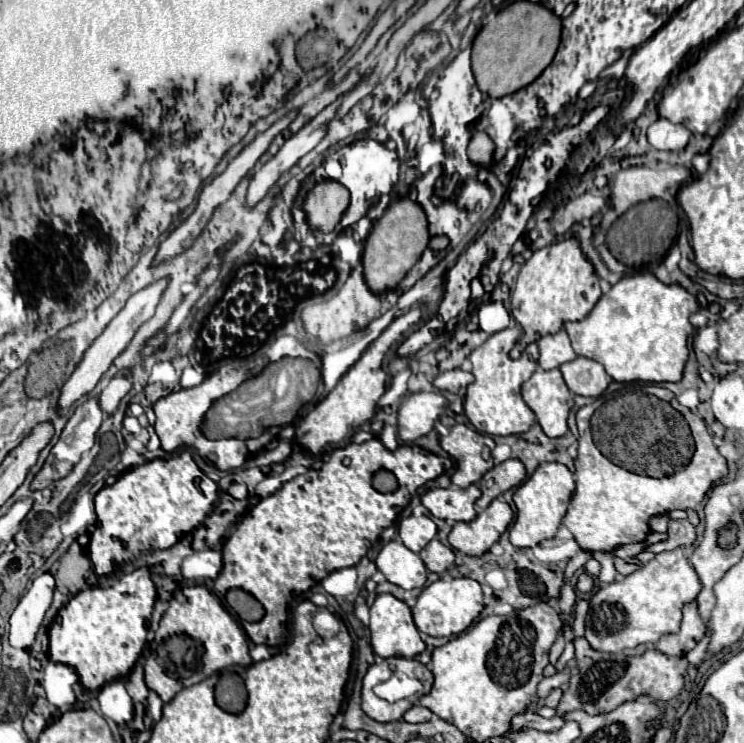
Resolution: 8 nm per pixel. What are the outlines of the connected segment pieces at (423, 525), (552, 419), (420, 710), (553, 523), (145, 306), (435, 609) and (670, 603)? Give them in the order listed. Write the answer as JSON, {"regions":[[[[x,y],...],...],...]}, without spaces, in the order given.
{"regions":[[[[422,515],[422,517],[404,517],[398,523],[398,535],[400,541],[414,553],[420,553],[422,547],[426,547],[428,541],[436,537],[436,523]]],[[[536,369],[522,385],[526,405],[536,413],[536,419],[548,437],[562,437],[568,433],[568,415],[574,405],[574,395],[566,387],[560,369]]],[[[416,703],[416,705],[412,705],[412,709],[406,711],[404,721],[408,721],[408,723],[424,723],[424,721],[430,721],[430,717],[432,717],[432,711]]],[[[542,463],[532,477],[528,477],[516,491],[516,521],[510,527],[510,543],[516,547],[536,547],[544,539],[552,539],[566,515],[570,497],[574,493],[574,475],[562,463]]],[[[160,279],[160,281],[156,281],[156,283],[152,283],[152,285],[144,287],[144,289],[140,289],[138,293],[134,293],[134,295],[126,301],[124,309],[108,323],[108,327],[104,329],[104,333],[92,343],[92,347],[84,353],[84,359],[78,363],[78,367],[74,369],[74,373],[68,377],[68,381],[66,381],[64,389],[62,389],[62,395],[60,395],[60,399],[58,399],[60,411],[64,411],[66,407],[70,407],[74,401],[78,401],[82,395],[90,393],[90,391],[96,387],[96,383],[98,383],[100,377],[108,371],[108,367],[112,365],[112,361],[128,347],[128,343],[132,341],[132,337],[134,337],[134,333],[138,331],[138,327],[140,327],[142,323],[146,323],[146,321],[154,315],[156,305],[160,303],[162,293],[164,293],[166,287],[168,287],[168,281],[170,281],[170,279]]],[[[445,574],[432,585],[424,587],[416,605],[412,607],[412,615],[418,631],[432,637],[452,637],[466,631],[482,609],[484,601],[482,601],[482,587],[478,581],[470,577],[451,577]]],[[[684,549],[662,551],[634,573],[602,585],[590,599],[586,617],[586,641],[592,649],[618,653],[640,643],[656,643],[666,633],[676,633],[682,621],[684,603],[700,593],[700,581],[694,567],[688,563]]]]}

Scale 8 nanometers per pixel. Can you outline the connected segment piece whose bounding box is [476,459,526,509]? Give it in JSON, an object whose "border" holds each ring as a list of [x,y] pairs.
{"border":[[[508,459],[496,467],[492,467],[480,481],[478,487],[482,489],[482,497],[476,501],[478,507],[486,509],[492,499],[502,495],[504,491],[520,485],[526,479],[526,469],[520,459]]]}

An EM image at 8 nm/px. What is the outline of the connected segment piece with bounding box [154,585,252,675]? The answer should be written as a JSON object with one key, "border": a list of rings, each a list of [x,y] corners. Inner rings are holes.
{"border":[[[202,585],[192,587],[180,587],[186,601],[170,601],[170,607],[160,619],[160,627],[156,631],[154,643],[160,643],[162,639],[170,635],[190,635],[196,641],[202,641],[204,655],[202,655],[202,675],[212,675],[216,671],[222,671],[230,665],[250,665],[250,653],[248,653],[248,641],[244,629],[236,623],[236,619],[224,611],[218,597],[214,597],[210,591]]]}

